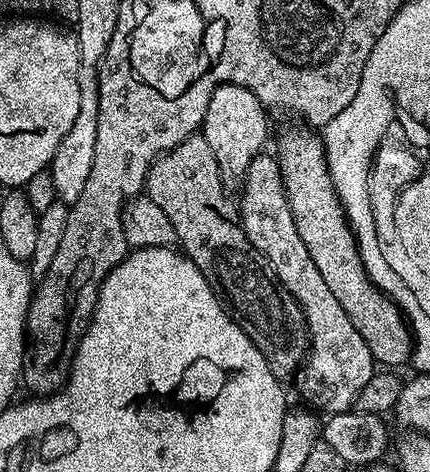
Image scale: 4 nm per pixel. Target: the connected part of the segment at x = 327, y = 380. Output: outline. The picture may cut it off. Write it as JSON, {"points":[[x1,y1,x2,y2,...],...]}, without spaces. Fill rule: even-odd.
{"points":[[261,154,250,162,239,196,240,225,246,238,250,238,252,245,264,255,276,273,281,289,295,303,296,300,300,303,300,312,308,327,308,357,302,360,302,367,294,376,296,388,304,399,301,401,320,414,349,411,355,405,362,386,366,386,374,374,370,346,366,346,362,334,354,330,354,322,346,318,346,310,338,306,338,298,330,294,330,286,326,286,322,274,318,274,318,266,314,266,314,258,310,258,302,238,298,238,275,155]]}

